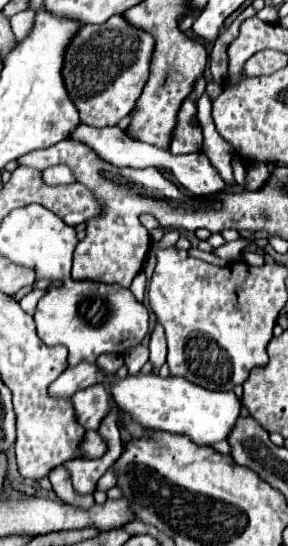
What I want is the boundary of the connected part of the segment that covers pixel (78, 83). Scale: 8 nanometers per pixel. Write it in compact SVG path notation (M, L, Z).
M111 16L105 24L85 24L79 30L67 50L63 76L67 92L75 102L83 124L115 126L135 108L135 102L149 78L153 48L155 38L149 32L129 24L125 16Z

